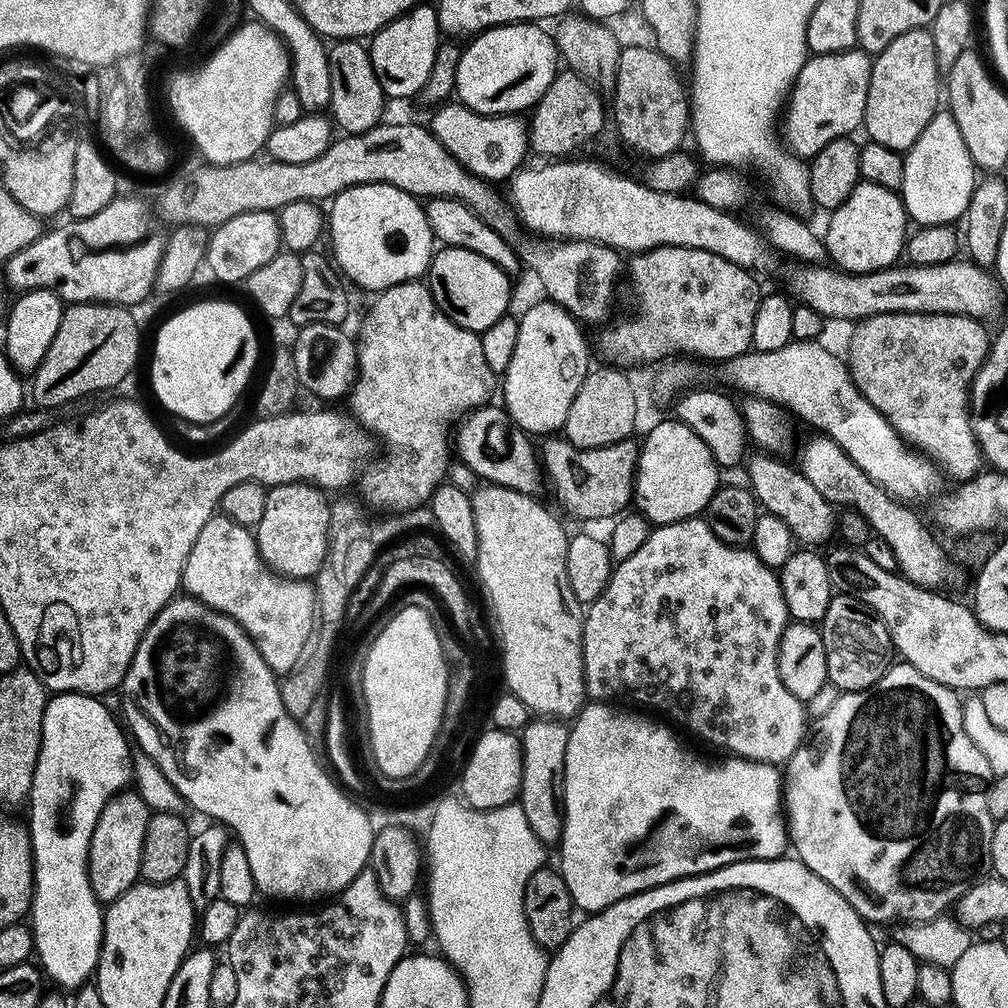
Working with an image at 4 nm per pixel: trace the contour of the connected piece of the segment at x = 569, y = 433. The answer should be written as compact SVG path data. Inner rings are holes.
M600 366L585 376L580 388L576 391L574 402L567 414L563 433L575 448L604 448L614 442L629 439L634 433L638 402L629 378L614 366Z

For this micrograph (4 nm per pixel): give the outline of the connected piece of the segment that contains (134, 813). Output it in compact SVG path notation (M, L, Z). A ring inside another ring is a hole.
M136 790L116 793L100 812L94 826L94 834L88 847L88 877L97 900L111 902L127 888L140 880L142 838L146 838L146 826L150 811Z

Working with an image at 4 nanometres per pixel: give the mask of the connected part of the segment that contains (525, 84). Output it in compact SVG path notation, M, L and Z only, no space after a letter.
M539 23L501 24L487 28L471 41L467 49L461 51L460 61L456 64L456 91L459 103L473 108L481 116L498 116L501 114L520 114L523 108L531 109L542 98L558 71L558 51L556 41L544 33Z

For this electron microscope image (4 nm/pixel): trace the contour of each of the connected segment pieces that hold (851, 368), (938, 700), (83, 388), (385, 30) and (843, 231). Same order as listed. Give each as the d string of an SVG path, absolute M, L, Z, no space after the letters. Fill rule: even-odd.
M878 313L877 316L864 317L863 320L855 325L856 333L853 334L852 341L848 344L848 356L846 355L848 371L852 373L852 380L855 382L857 390L887 418L901 439L907 441L913 449L919 450L927 456L945 477L953 476L956 482L972 479L982 468L982 453L980 444L976 441L976 435L972 429L970 404L966 399L966 380L963 380L963 376L965 376L965 378L975 376L981 364L984 363L985 356L988 354L990 347L990 332L988 336L987 330L980 324L983 323L981 323L979 319L971 316L952 315L950 313Z
M903 662L893 663L886 675L878 678L872 688L857 692L841 692L829 709L821 711L816 729L800 748L786 761L786 771L782 776L782 808L786 813L788 839L795 859L802 861L818 878L822 878L846 902L850 902L853 910L866 922L888 924L892 919L896 922L921 922L933 920L945 915L955 905L962 894L970 890L979 880L983 880L991 869L990 834L994 823L990 810L986 810L986 790L994 779L994 770L990 762L986 762L986 754L970 742L970 734L966 734L966 726L962 726L961 697L953 689L942 686L926 674L914 670L914 666Z
M114 303L67 305L62 314L62 322L58 322L58 334L54 334L54 342L50 342L42 362L31 373L30 400L36 403L33 405L40 410L57 410L68 399L80 400L83 396L108 392L111 388L118 387L135 370L136 363L140 360L140 328L131 314L133 313L127 307Z
M424 2L417 3L415 8L385 24L371 37L372 65L381 86L384 87L385 97L415 97L426 82L426 78L430 78L430 70L436 61L436 50L442 43L440 23L436 14L437 9L433 5L431 8Z
M861 182L842 206L831 209L829 216L832 217L828 229L822 232L822 241L827 259L839 271L863 274L887 270L905 251L910 221L899 191Z

